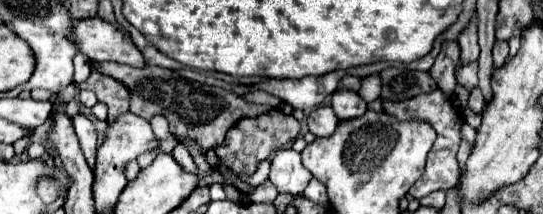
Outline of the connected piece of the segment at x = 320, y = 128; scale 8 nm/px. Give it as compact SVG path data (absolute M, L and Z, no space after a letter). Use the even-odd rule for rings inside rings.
M320 106L308 114L308 128L316 136L330 136L338 126L338 116L330 106Z

